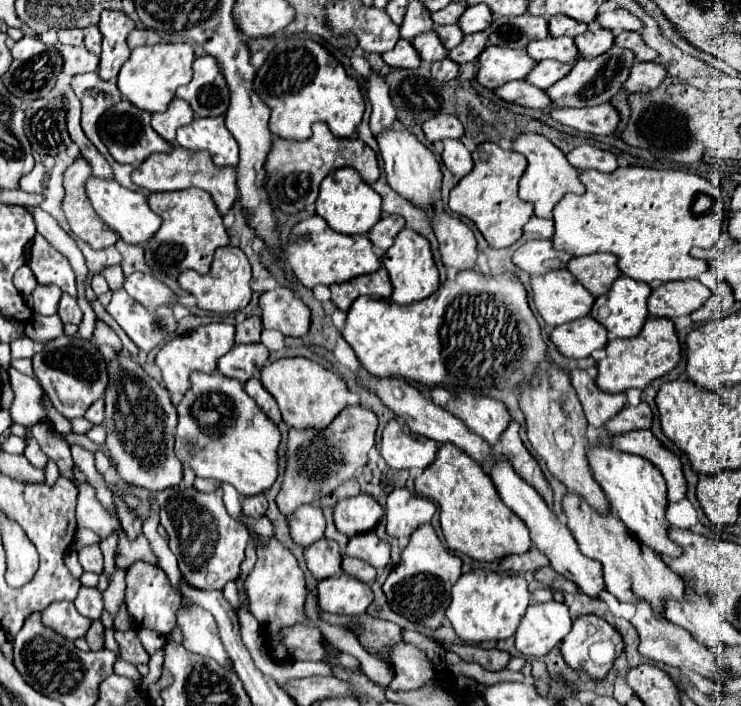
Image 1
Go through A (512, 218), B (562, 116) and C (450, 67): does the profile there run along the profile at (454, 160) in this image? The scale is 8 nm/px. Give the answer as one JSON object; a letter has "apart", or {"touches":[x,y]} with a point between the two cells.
{"A":{"touches":[473,165]},"B":"apart","C":"apart"}

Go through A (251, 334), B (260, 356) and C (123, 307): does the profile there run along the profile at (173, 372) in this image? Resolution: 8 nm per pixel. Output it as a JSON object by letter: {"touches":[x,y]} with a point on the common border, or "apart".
{"A":{"touches":[234,334]},"B":{"touches":[222,356]},"C":{"touches":[167,341]}}

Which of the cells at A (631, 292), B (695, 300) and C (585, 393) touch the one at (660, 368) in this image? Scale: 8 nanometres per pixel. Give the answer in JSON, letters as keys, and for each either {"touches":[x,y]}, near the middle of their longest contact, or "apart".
{"A":{"touches":[632,336]},"B":{"touches":[659,317]},"C":{"touches":[604,390]}}

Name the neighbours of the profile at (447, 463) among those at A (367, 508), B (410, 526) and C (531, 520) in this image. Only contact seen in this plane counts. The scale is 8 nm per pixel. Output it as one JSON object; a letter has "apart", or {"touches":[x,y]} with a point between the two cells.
{"A":"apart","B":{"touches":[427,498]},"C":{"touches":[510,508]}}

